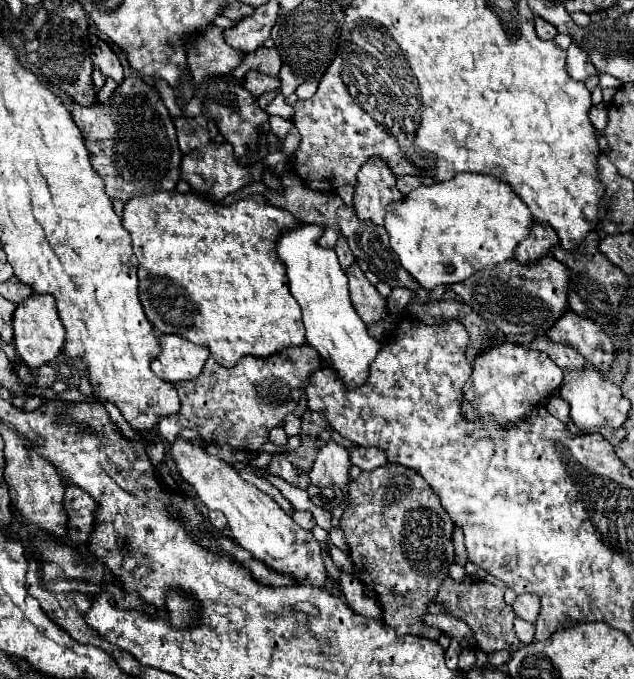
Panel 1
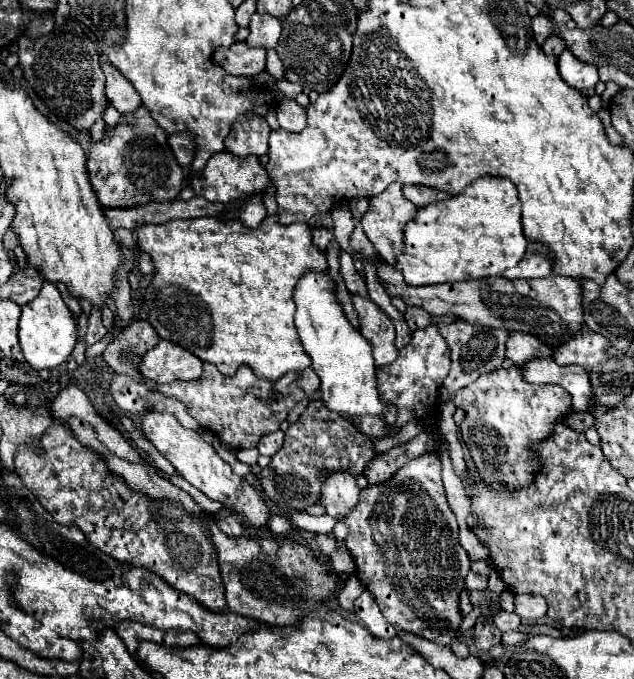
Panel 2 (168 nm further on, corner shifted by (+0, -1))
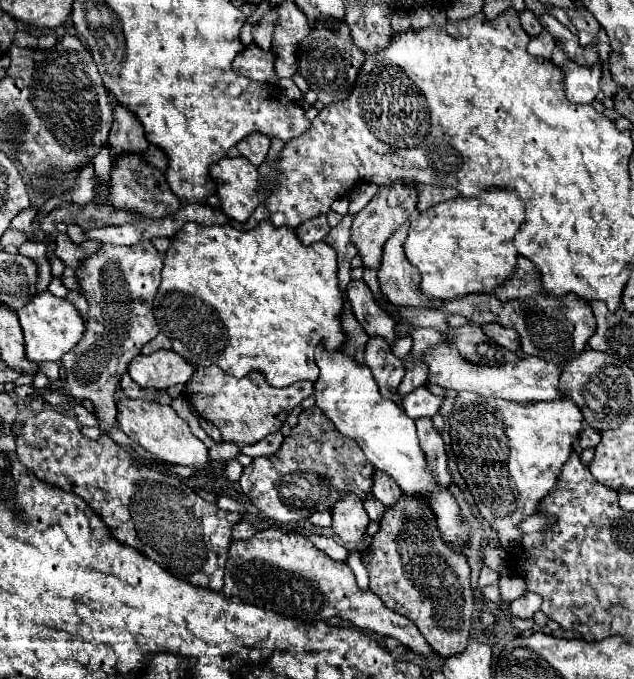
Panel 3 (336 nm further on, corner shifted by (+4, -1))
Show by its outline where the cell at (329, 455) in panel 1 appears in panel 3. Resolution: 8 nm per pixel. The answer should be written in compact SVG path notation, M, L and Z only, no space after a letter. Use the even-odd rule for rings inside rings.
M349 491L345 497L341 497L341 501L337 501L337 505L333 505L331 517L333 517L331 529L343 541L349 543L359 543L369 523L369 517L363 509L363 501L357 499L353 491Z

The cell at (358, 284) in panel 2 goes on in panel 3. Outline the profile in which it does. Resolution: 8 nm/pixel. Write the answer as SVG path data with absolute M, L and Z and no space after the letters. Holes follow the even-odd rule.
M351 281L347 285L347 297L349 297L353 313L355 313L357 321L363 325L363 329L369 335L381 335L381 337L387 339L387 343L393 343L395 321L393 321L391 315L387 315L375 303L365 281Z

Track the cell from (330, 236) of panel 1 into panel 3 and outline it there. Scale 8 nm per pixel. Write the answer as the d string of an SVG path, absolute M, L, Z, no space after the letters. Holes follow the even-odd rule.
M319 215L319 223L301 223L295 233L301 239L301 243L311 245L315 241L323 241L327 237L327 233L331 231L329 223L327 223L327 215Z

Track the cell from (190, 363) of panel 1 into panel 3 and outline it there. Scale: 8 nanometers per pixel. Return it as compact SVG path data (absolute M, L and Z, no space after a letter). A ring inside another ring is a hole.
M161 349L151 355L137 355L129 365L129 375L139 387L165 389L187 383L193 375L193 367L175 351Z

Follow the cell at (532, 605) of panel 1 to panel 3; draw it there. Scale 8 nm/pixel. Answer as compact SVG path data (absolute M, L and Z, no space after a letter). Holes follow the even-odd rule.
M527 591L525 595L521 595L519 599L515 599L513 603L509 603L509 609L515 617L521 617L521 619L531 619L535 611L539 611L541 607L541 595L537 593L531 593Z

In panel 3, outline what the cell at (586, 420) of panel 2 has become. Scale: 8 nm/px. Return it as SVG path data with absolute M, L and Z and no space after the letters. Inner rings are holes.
M585 427L585 429L579 433L579 445L581 445L581 449L585 449L585 447L595 447L599 439L601 439L601 435L599 435L595 429L589 429L589 427Z

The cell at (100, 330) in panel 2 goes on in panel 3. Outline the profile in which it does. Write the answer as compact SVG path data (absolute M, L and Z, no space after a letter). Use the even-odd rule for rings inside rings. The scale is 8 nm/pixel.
M69 291L67 293L67 301L71 303L71 305L75 305L75 309L81 313L81 317L87 321L87 313L89 313L89 303L87 303L87 299L81 295L81 293L73 293L73 291Z

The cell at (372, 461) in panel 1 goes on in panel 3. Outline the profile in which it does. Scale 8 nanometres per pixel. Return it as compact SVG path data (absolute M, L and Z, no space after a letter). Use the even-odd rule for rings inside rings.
M377 469L375 471L375 479L373 479L373 495L385 507L389 507L389 505L393 505L401 497L401 489L399 489L399 485L387 473L383 473L383 471Z

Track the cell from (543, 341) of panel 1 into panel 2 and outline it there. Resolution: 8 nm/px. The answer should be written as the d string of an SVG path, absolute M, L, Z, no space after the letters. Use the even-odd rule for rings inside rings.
M511 331L507 341L507 359L515 365L529 361L531 357L549 357L551 349L543 343L537 343L533 335L525 335L521 331Z

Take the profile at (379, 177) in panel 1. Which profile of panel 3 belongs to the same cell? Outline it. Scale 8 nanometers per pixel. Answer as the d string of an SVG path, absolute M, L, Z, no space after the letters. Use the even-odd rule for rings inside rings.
M409 219L397 227L397 231L387 239L383 247L383 259L381 267L377 271L381 291L393 305L403 305L403 307L429 307L436 309L443 301L429 300L419 291L419 273L405 261L405 233L409 231Z

